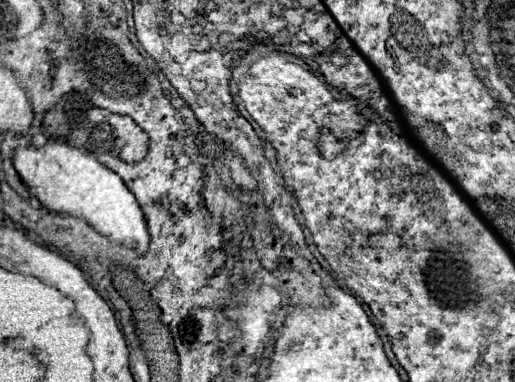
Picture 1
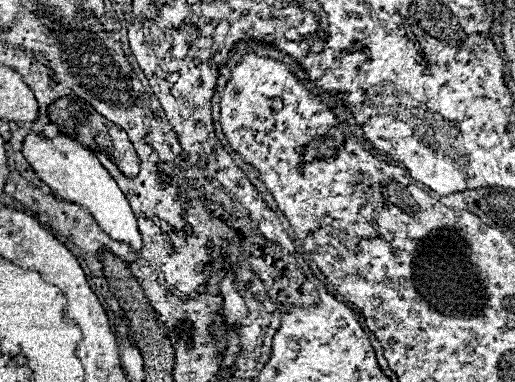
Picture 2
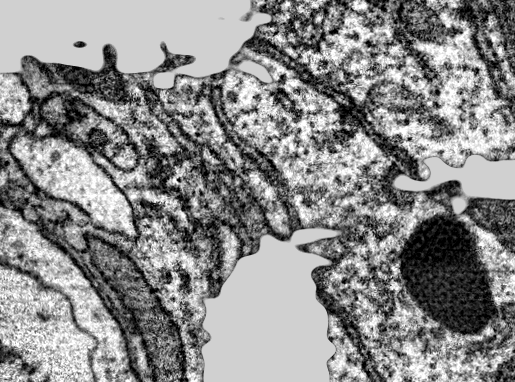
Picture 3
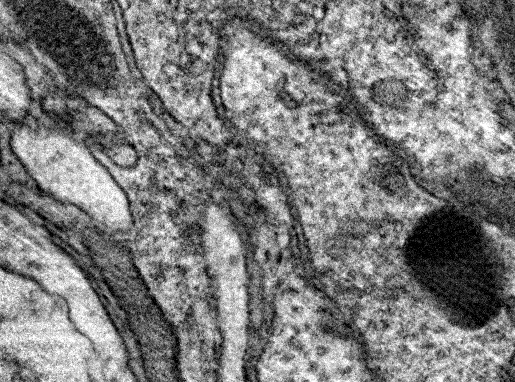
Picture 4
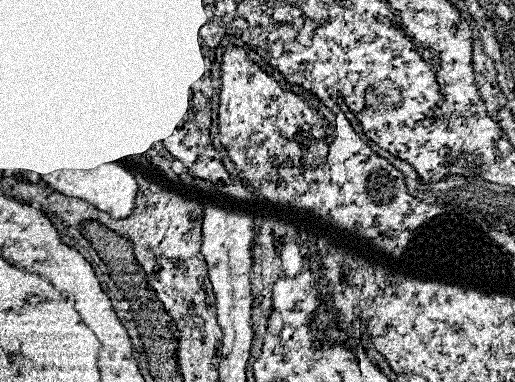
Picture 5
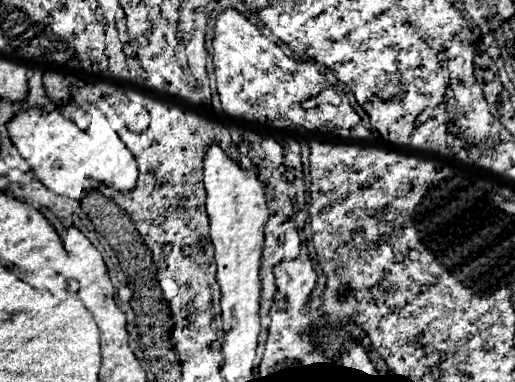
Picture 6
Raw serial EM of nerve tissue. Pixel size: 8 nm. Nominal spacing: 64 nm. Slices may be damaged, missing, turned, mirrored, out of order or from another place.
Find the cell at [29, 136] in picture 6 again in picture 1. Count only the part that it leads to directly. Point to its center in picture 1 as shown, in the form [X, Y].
[64, 182]

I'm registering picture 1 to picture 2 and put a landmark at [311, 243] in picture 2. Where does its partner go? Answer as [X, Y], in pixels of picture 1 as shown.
[320, 234]

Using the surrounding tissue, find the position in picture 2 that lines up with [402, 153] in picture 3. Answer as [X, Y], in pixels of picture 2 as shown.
[394, 154]

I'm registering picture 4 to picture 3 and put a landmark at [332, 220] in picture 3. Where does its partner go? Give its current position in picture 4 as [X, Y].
[335, 221]

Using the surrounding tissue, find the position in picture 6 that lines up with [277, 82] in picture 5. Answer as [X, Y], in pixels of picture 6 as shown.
[280, 55]

